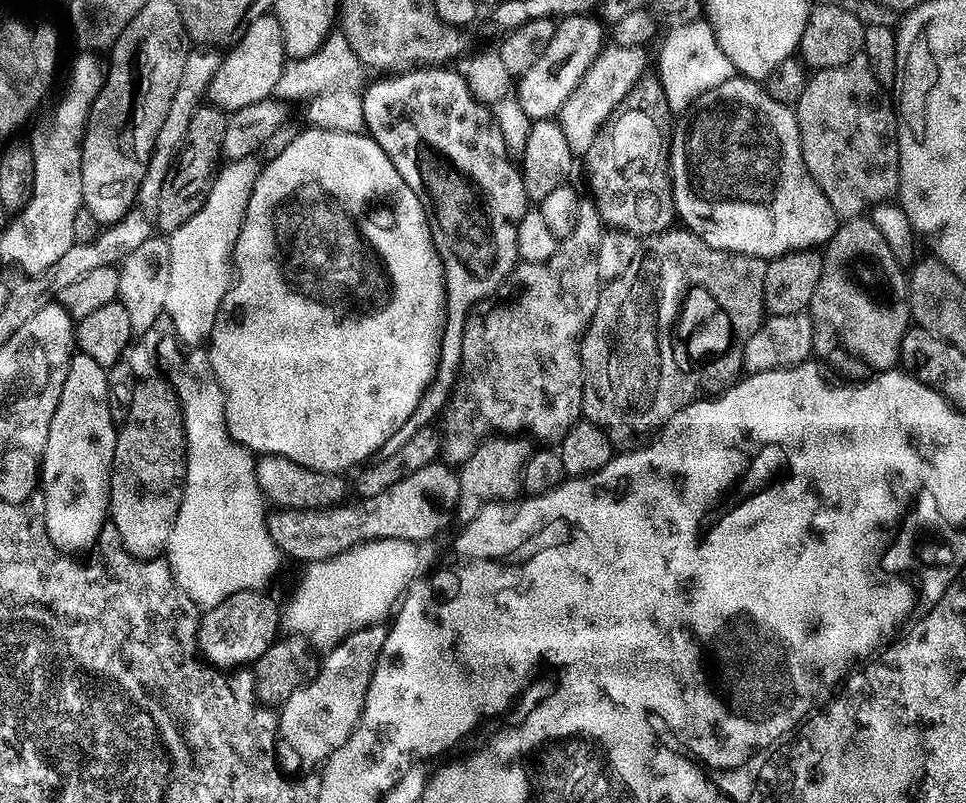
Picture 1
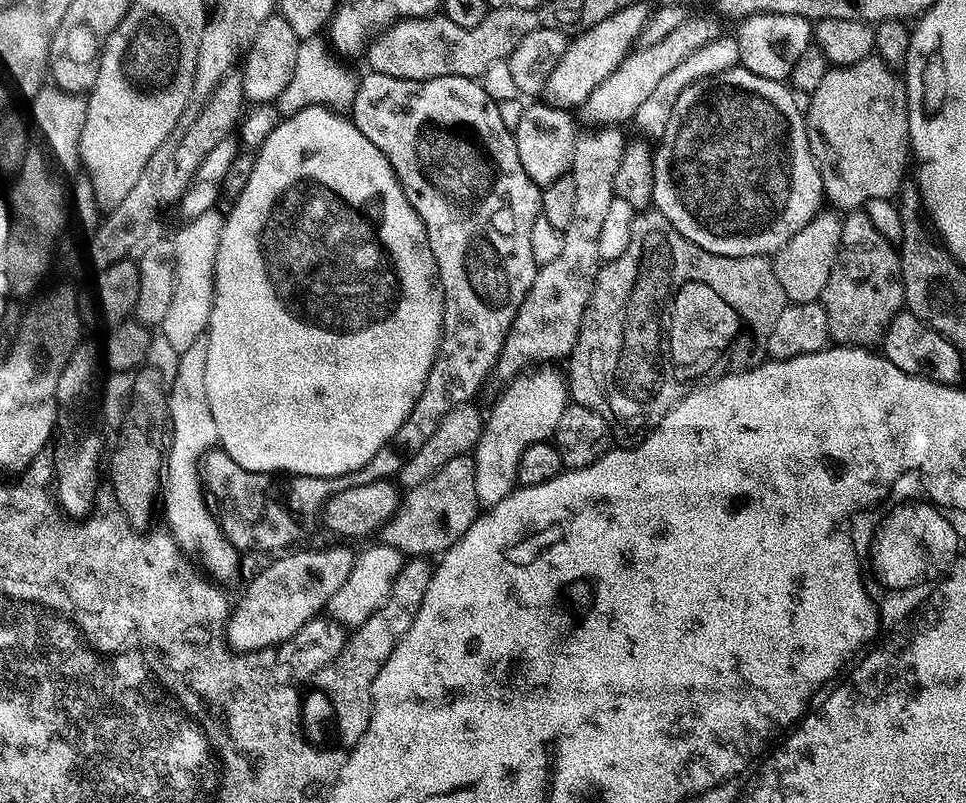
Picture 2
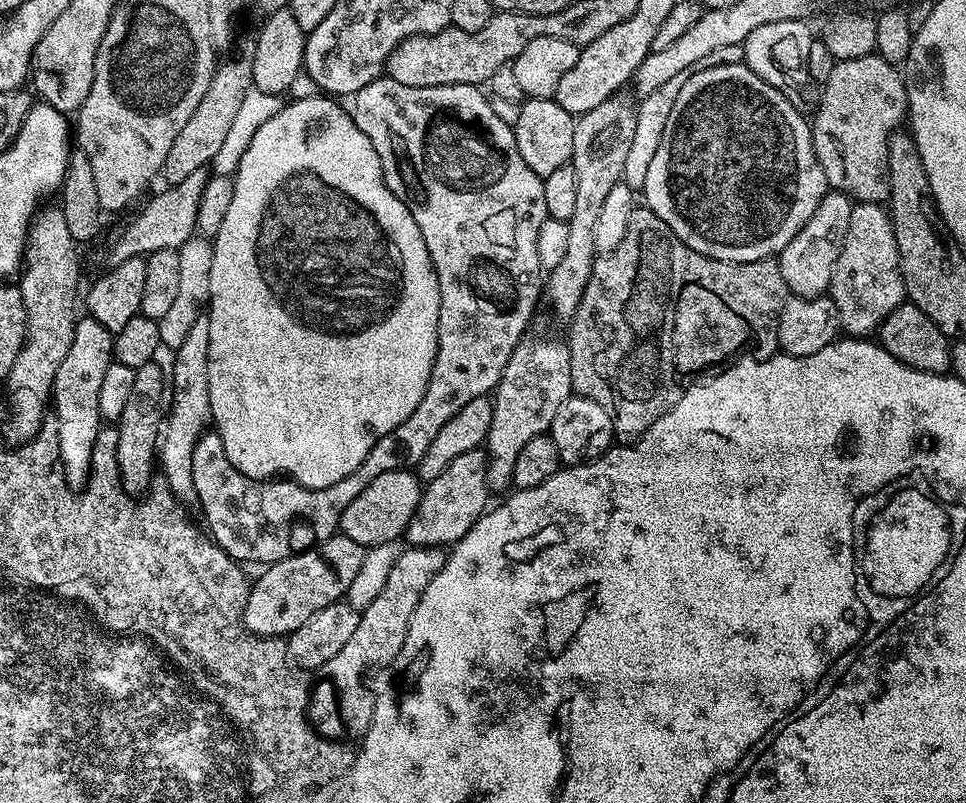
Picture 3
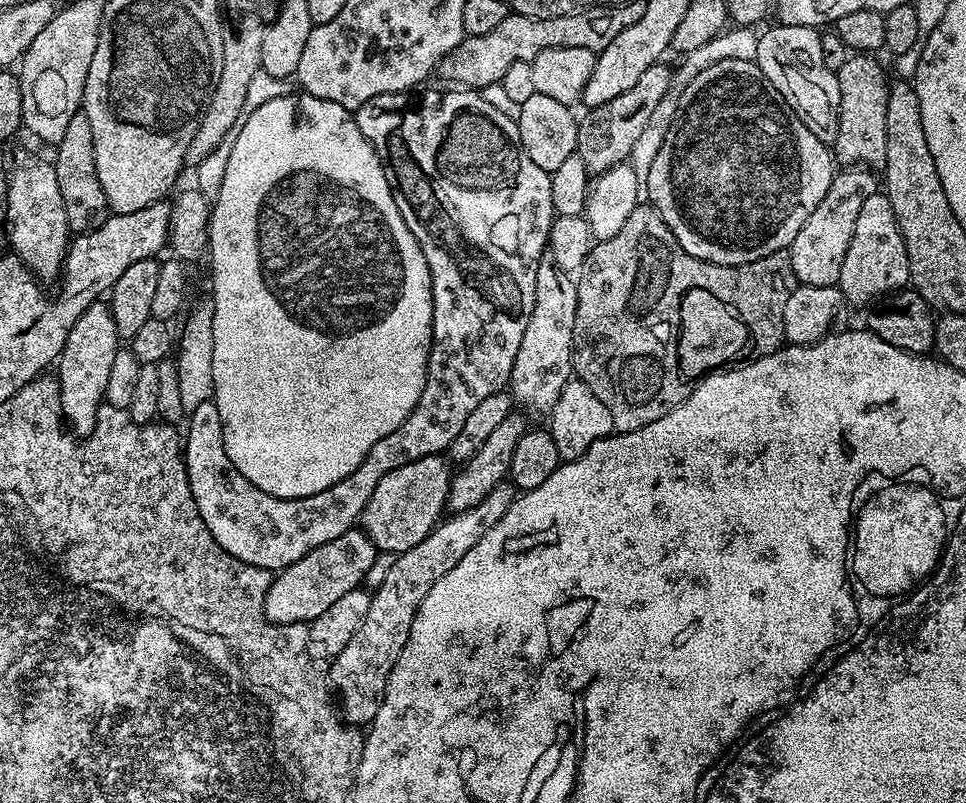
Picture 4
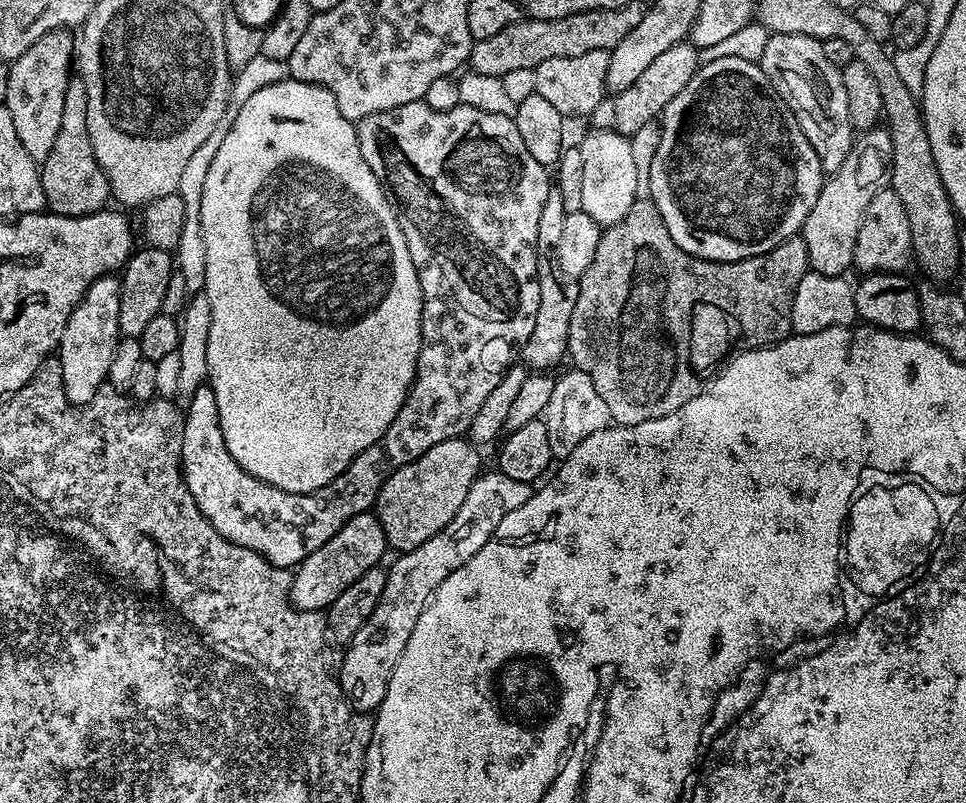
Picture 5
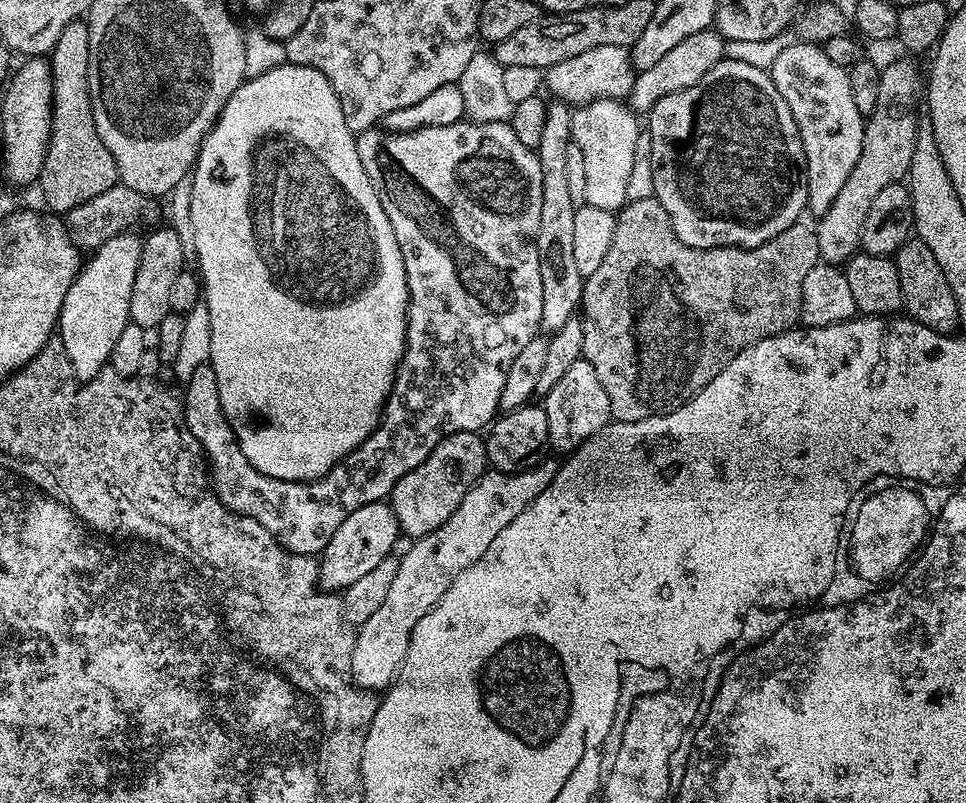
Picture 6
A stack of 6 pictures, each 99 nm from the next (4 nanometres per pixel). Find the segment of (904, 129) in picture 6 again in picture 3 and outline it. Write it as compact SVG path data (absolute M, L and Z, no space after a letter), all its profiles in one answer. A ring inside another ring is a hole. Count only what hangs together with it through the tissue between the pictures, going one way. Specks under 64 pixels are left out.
M830 190L818 202L818 210L810 214L806 226L794 234L794 238L778 254L778 263L782 270L782 282L786 282L792 296L814 298L827 293L830 286L830 274L834 274L834 262L842 251L842 242L846 226L850 226L850 210L853 201L842 192Z

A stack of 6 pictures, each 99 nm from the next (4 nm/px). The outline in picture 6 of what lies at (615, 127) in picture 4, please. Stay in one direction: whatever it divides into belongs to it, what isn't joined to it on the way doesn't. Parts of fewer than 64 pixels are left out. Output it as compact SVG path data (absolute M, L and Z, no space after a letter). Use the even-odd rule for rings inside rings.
M707 28L698 34L690 34L690 38L678 42L678 46L669 50L660 61L654 62L650 70L636 73L636 81L628 92L626 103L633 112L647 114L658 98L666 98L666 94L681 92L694 86L694 82L702 82L702 78L706 78L706 74L710 74L710 70L714 70L714 66L718 66L718 62L725 59L725 56L726 41L719 32Z

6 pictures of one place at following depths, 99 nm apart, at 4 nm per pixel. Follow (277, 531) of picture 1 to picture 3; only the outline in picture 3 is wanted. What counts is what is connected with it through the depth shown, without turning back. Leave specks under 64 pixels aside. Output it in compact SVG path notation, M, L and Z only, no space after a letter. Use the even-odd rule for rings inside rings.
M483 447L466 450L462 458L454 458L438 478L427 481L420 493L416 513L408 523L406 540L418 548L444 548L456 544L472 529L489 507L488 457Z

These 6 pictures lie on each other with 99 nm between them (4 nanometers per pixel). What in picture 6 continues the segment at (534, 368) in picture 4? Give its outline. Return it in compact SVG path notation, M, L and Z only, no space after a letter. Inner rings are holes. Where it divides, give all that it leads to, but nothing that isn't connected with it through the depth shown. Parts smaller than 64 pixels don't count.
M555 98L547 101L546 126L542 126L542 142L534 150L542 166L542 211L536 245L542 270L542 322L541 329L551 334L559 330L565 322L577 315L580 299L584 293L585 277L578 274L574 262L574 214L578 205L570 198L566 179L566 146L572 143L573 109L563 100Z

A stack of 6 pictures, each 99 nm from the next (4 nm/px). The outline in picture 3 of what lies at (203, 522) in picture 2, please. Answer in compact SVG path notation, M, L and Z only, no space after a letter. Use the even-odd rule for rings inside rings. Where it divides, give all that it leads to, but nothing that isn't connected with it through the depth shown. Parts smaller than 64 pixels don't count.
M201 314L190 326L182 346L174 350L176 361L170 368L170 407L166 412L166 423L162 428L162 439L158 445L158 460L164 464L164 480L167 491L180 502L186 501L192 491L192 455L196 443L210 424L212 411L208 397L208 355L210 354L210 322Z

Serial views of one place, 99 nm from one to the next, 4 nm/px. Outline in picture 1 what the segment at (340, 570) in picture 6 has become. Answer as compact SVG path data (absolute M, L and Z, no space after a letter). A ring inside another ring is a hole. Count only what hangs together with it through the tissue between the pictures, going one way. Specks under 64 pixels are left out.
M249 590L236 592L230 598L226 598L218 606L207 609L200 617L200 650L209 663L225 670L235 670L241 666L255 665L257 658L266 654L268 647L278 638L276 631L282 628L282 612L276 609L276 604L268 596L263 596L263 591Z

